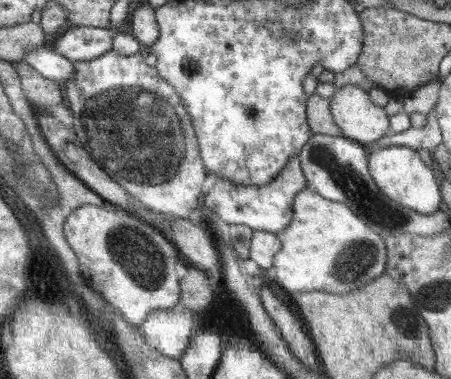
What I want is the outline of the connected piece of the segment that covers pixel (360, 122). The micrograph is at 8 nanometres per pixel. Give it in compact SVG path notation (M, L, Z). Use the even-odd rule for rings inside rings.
M352 84L336 87L329 100L334 121L348 139L371 145L373 141L375 142L380 137L384 137L384 133L388 131L388 113L382 107L374 105L371 99L368 99L368 93L366 93L365 88Z

